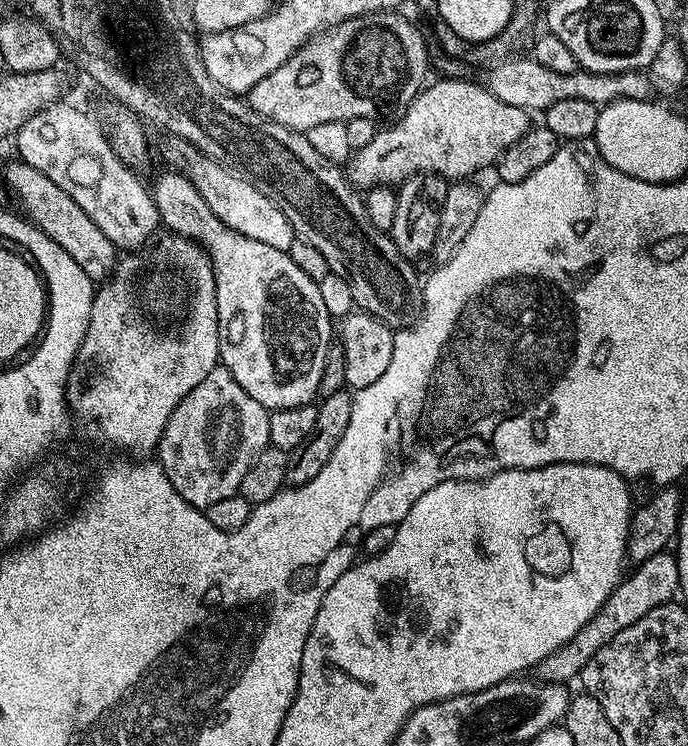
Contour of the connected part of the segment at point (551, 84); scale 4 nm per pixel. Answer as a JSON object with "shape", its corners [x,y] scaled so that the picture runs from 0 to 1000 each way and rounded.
{"shape":[[[751,78],[728,80],[708,92],[706,117],[718,131],[730,131],[740,142],[753,142],[773,153],[789,151],[792,145],[805,142],[805,137],[818,137],[823,131],[846,131],[846,137],[863,137],[869,142],[898,137],[900,134],[940,134],[949,127],[948,111],[940,95],[927,97],[852,97],[840,94],[834,99],[805,99],[794,94],[781,80]]]}

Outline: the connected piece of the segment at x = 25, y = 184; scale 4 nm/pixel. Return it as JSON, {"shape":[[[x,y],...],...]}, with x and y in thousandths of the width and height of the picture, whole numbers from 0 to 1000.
{"shape":[[[33,217],[22,218],[7,223],[4,245],[13,259],[29,267],[35,277],[33,288],[78,324],[84,324],[84,330],[90,330],[90,335],[96,335],[96,340],[102,340],[102,346],[108,346],[108,351],[125,362],[134,377],[156,377],[172,353],[169,328],[160,324],[160,319],[154,319],[154,314],[148,314],[148,308],[142,308],[142,302],[125,288],[125,282],[119,282],[119,276],[113,276],[113,271],[108,271],[96,255],[78,249],[78,244],[73,244],[61,228],[49,228],[49,223]]]}

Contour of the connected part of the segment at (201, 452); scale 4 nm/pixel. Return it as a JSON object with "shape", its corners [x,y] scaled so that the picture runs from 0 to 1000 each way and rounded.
{"shape":[[[315,491],[310,499],[299,501],[299,507],[294,507],[294,512],[288,512],[288,517],[282,517],[282,523],[276,523],[276,528],[270,528],[270,534],[259,539],[233,588],[230,619],[238,627],[241,641],[253,651],[253,657],[265,662],[272,676],[292,684],[302,682],[323,668],[344,664],[352,641],[358,630],[363,630],[369,614],[375,614],[381,602],[391,599],[391,556],[391,548],[369,539],[369,534],[363,534],[363,528],[358,528],[358,523],[352,523],[352,517],[340,512],[340,507],[324,491]]]}

